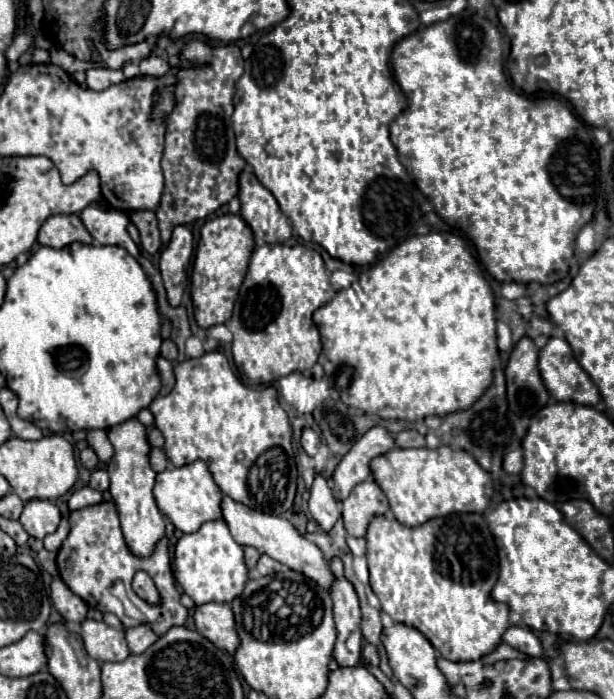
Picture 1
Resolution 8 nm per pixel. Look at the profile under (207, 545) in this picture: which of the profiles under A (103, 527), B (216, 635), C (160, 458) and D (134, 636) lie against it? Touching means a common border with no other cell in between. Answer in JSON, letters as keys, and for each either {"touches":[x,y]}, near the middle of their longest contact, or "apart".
{"A":{"touches":[178,585]},"B":{"touches":[214,601]},"C":"apart","D":"apart"}

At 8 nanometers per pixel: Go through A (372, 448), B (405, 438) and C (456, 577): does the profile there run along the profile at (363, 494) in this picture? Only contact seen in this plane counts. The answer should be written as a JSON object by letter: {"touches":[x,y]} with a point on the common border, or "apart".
{"A":{"touches":[352,488]},"B":"apart","C":{"touches":[370,521]}}

